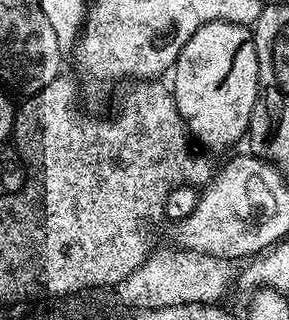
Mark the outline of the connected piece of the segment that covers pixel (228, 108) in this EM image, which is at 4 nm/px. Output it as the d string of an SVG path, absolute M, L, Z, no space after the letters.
M214 21L205 23L181 47L181 55L173 66L173 92L177 111L187 123L188 134L209 149L227 149L248 136L255 101L259 98L259 64L255 50L255 34L248 26Z

